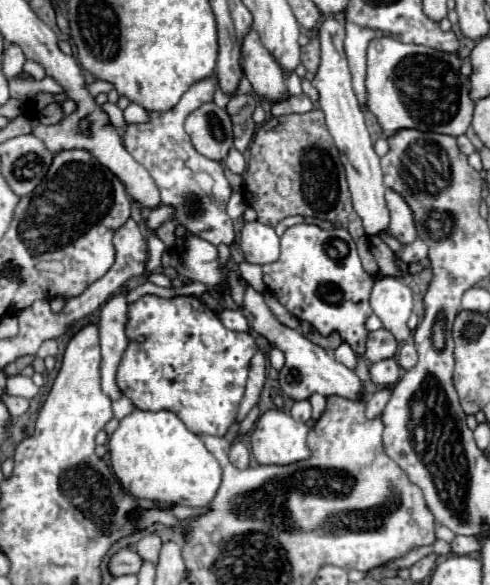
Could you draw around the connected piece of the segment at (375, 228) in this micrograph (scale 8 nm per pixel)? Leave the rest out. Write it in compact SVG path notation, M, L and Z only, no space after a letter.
M327 17L319 25L319 41L321 41L321 63L315 73L313 85L319 91L319 105L325 113L327 129L341 151L341 161L345 165L347 183L353 199L353 207L357 215L363 221L363 229L369 237L387 233L389 229L389 207L385 203L385 185L383 185L383 173L379 165L379 155L373 149L373 141L369 137L365 115L361 107L357 105L357 97L351 89L351 73L347 67L347 57L343 51L343 39L345 39L345 25L339 23L333 17Z

